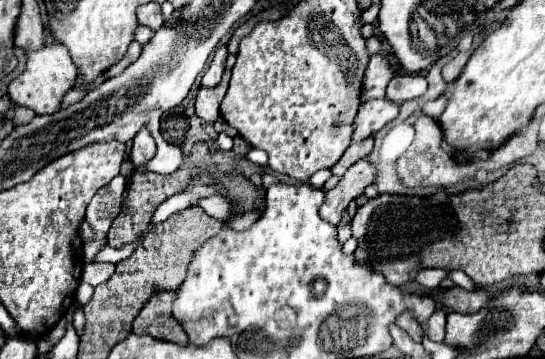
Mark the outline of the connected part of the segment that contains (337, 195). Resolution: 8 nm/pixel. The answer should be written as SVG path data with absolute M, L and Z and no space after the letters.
M367 157L361 159L359 163L355 163L353 167L349 167L349 171L339 181L339 185L325 193L325 201L319 209L319 215L325 221L329 221L331 225L339 225L341 215L347 209L347 205L357 195L363 195L365 187L375 181L375 175L377 175L377 171Z

